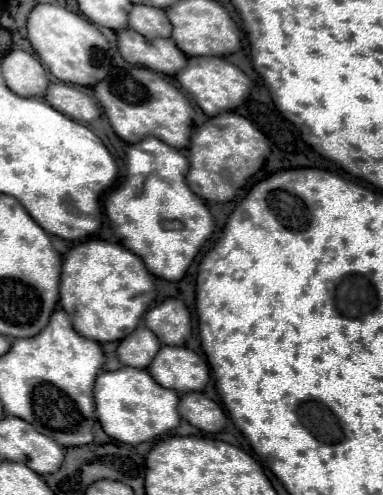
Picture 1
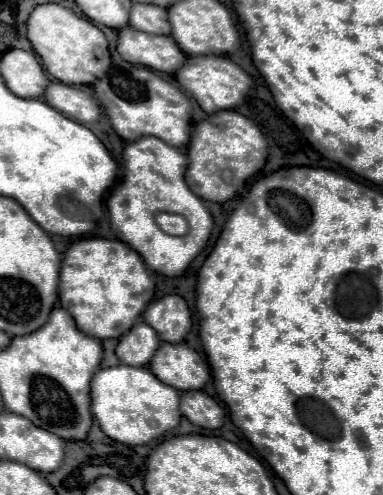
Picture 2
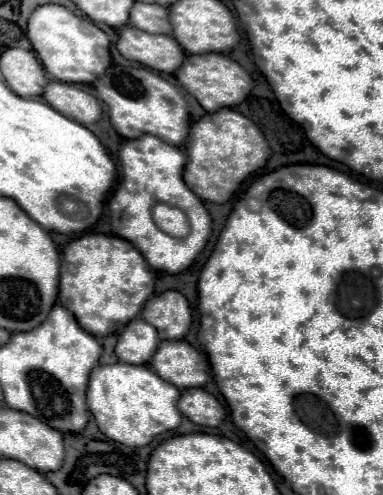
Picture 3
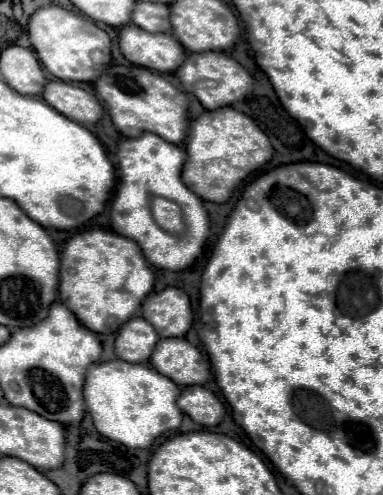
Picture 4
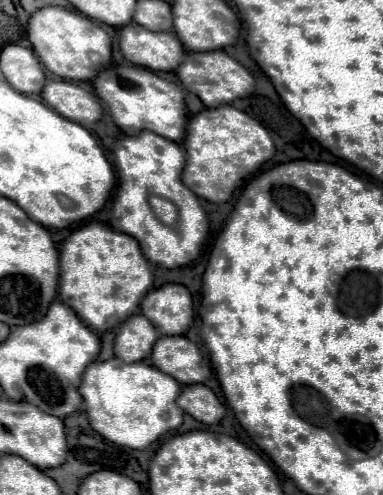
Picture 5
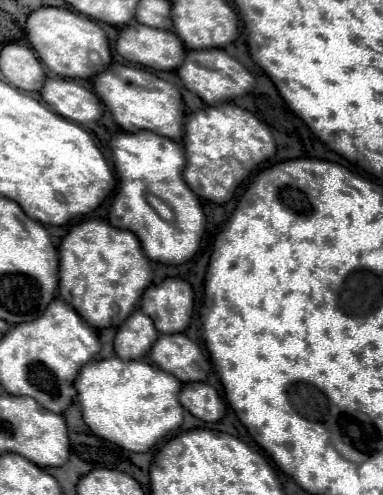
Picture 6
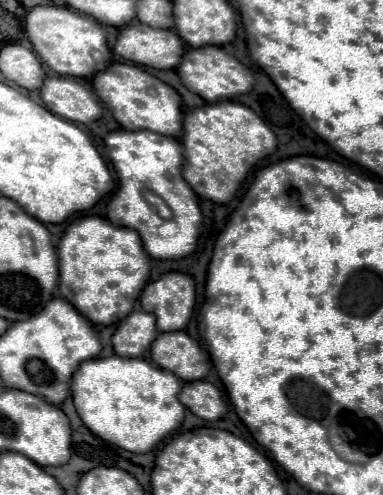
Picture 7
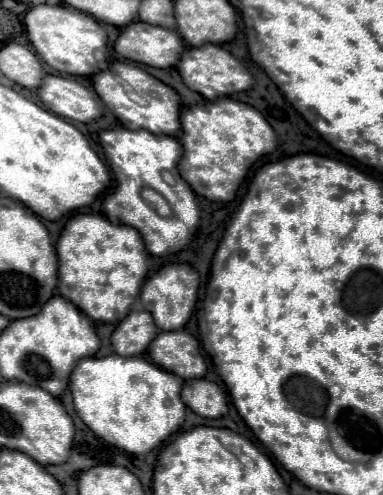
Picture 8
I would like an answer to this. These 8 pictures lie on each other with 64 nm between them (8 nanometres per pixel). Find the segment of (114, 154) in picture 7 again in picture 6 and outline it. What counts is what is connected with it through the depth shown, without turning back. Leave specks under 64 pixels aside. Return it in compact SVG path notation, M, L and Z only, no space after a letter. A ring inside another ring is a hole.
M140 130L134 134L120 132L110 140L114 168L120 180L118 198L112 202L112 212L108 214L108 222L114 228L130 230L138 236L144 254L160 264L182 264L188 262L200 246L204 234L204 212L200 200L186 188L182 182L182 170L186 164L184 148L160 134ZM146 194L162 196L176 212L172 222L162 220L146 202Z

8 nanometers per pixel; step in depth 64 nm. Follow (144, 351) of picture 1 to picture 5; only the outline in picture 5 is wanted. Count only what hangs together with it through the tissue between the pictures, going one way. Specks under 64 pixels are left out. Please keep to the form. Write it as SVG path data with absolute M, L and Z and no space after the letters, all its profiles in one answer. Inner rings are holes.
M142 314L130 316L118 330L114 352L124 362L140 362L150 356L156 342L156 330Z

